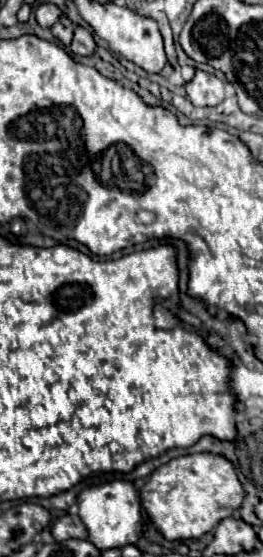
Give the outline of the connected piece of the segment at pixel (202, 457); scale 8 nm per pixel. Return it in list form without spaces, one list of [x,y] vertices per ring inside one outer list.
[[[185,454],[185,456],[173,458],[167,464],[153,470],[149,480],[137,492],[139,492],[145,514],[149,516],[153,526],[163,534],[165,540],[191,540],[191,538],[203,536],[205,532],[213,530],[223,518],[231,516],[231,510],[239,508],[245,496],[243,486],[237,480],[233,464],[227,458],[217,454]]]

